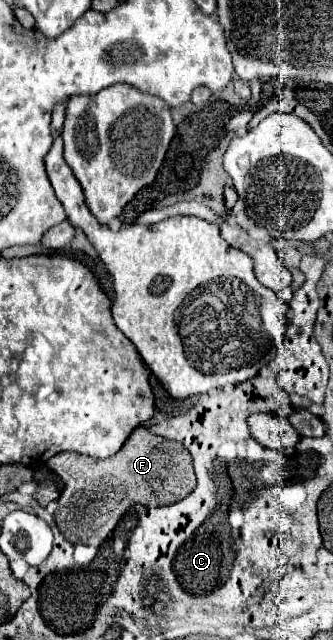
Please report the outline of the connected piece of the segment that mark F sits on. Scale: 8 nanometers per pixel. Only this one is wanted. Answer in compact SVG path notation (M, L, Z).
M142 425L132 431L124 447L114 457L94 459L80 453L58 453L48 461L48 467L66 483L54 511L60 533L70 543L84 543L92 547L102 545L108 531L118 525L130 505L170 505L186 497L196 485L192 457L186 447L178 441L156 437Z

